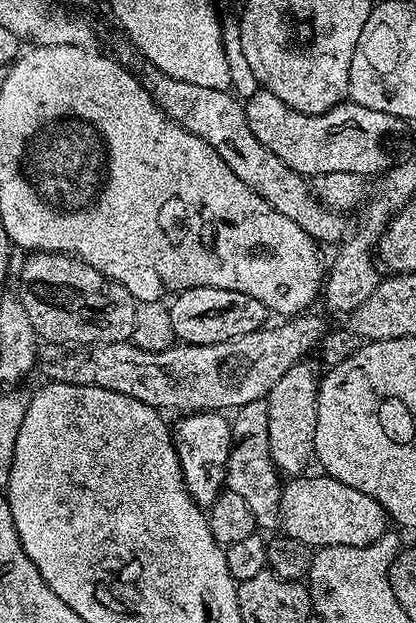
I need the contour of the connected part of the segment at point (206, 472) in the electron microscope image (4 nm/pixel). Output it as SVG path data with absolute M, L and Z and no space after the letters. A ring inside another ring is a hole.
M217 411L187 413L180 419L183 420L179 424L174 424L173 438L183 481L196 506L207 509L218 497L219 492L224 490L227 482L231 424L226 414Z

